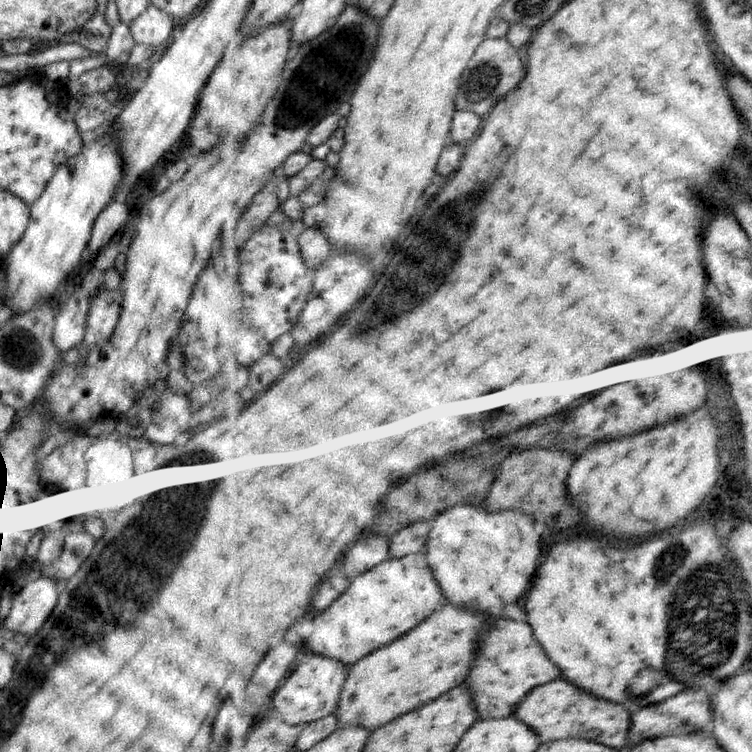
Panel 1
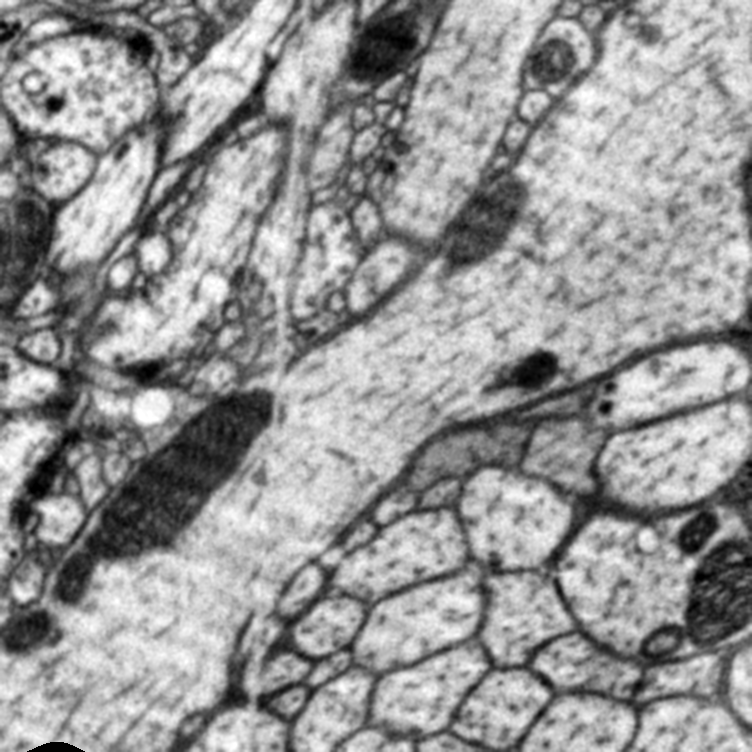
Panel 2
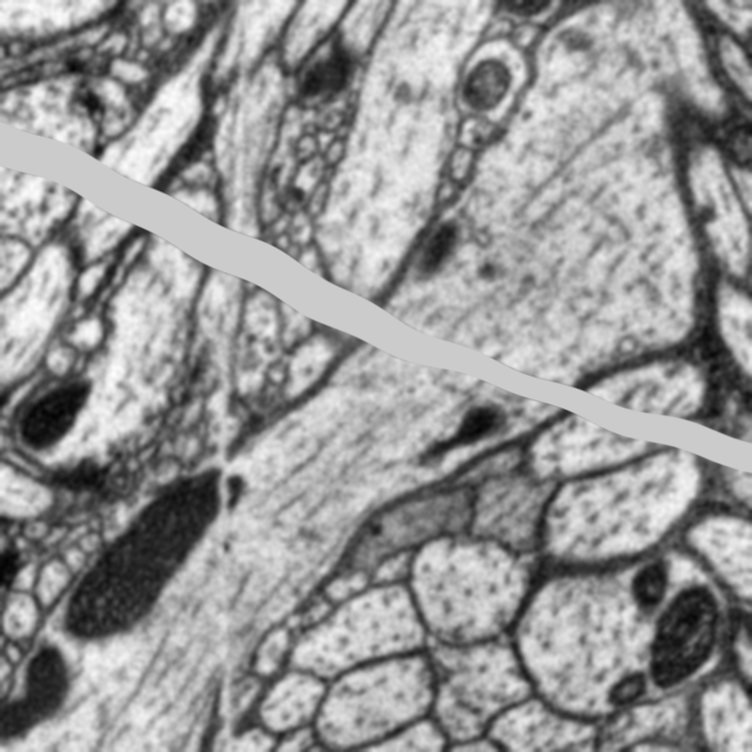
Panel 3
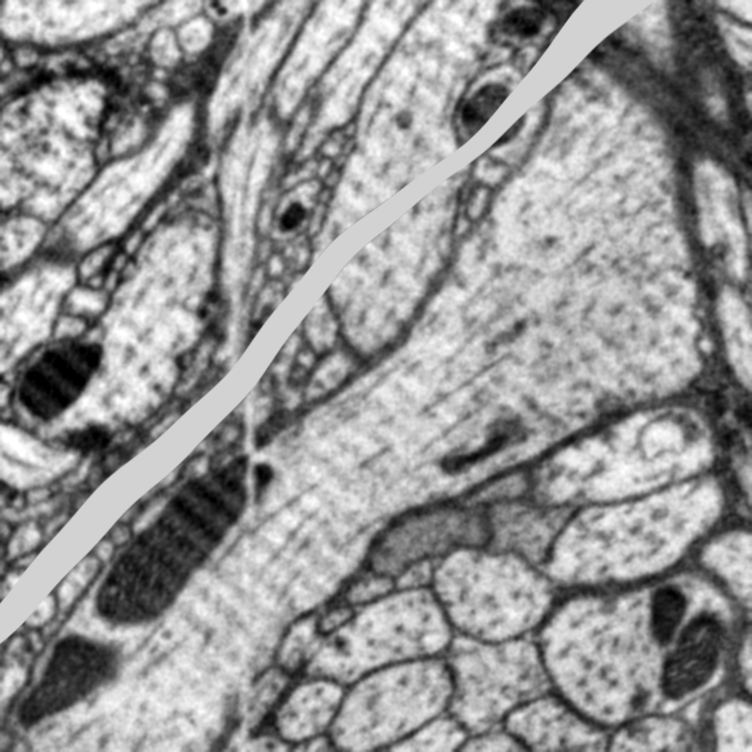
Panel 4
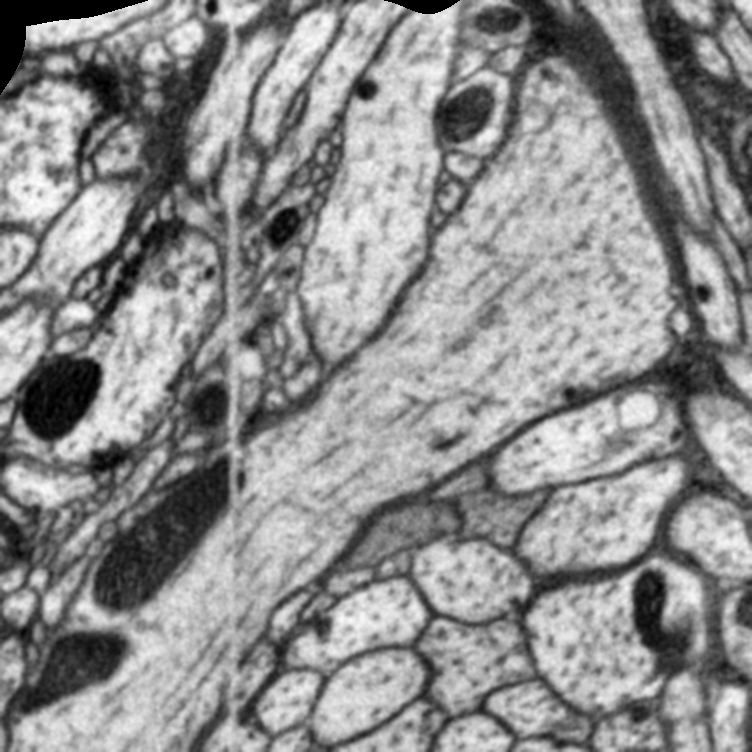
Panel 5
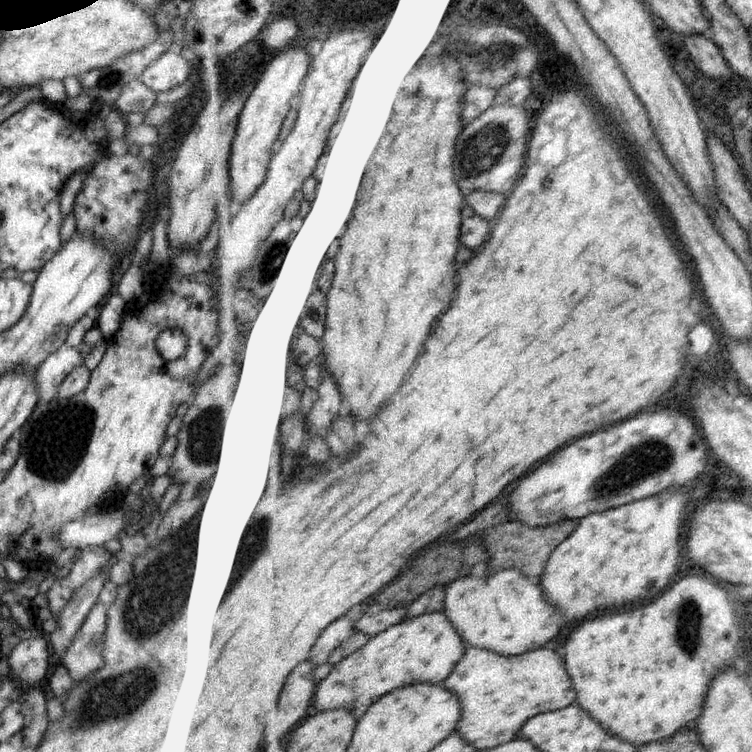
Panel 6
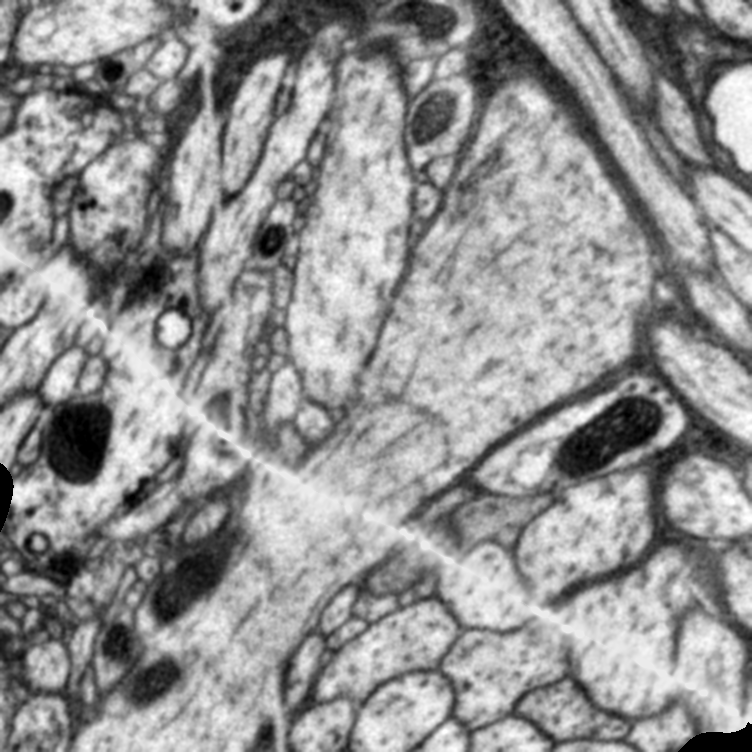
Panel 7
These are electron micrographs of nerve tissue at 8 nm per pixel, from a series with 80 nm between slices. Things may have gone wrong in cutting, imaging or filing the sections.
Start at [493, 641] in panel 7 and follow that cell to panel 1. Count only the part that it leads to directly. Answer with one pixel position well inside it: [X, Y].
[512, 663]

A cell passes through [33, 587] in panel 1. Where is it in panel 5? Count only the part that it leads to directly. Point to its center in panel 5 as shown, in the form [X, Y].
[18, 609]

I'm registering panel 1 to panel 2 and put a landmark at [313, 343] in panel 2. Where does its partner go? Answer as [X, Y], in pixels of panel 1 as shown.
[263, 390]

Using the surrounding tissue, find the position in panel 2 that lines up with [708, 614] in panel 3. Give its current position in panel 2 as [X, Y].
[743, 582]

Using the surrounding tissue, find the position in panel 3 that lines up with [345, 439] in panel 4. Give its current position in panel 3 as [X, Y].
[318, 448]

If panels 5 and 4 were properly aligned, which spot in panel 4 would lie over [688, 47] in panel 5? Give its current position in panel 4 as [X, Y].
[727, 81]

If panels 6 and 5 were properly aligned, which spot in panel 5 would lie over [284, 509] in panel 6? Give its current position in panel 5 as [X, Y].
[243, 466]

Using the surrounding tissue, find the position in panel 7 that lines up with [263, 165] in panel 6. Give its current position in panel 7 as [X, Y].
[255, 146]

